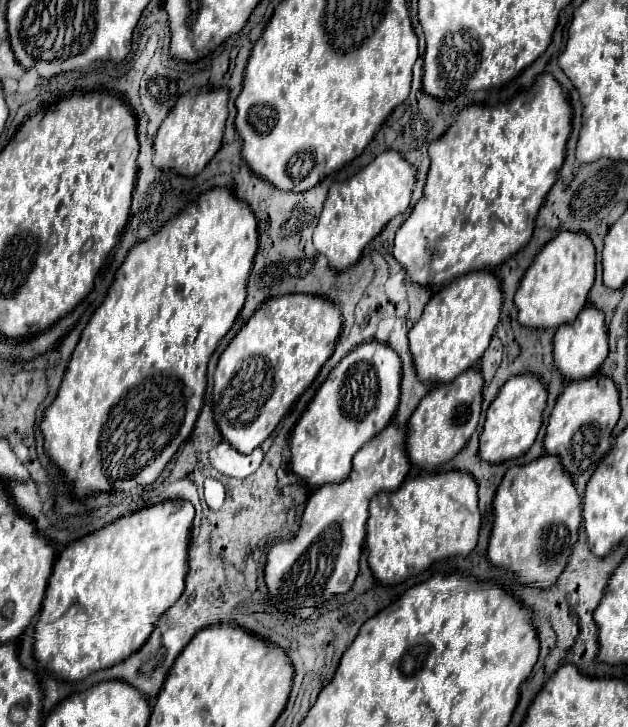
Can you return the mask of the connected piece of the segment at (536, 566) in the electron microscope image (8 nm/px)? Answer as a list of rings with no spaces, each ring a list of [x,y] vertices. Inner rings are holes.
[[[552,455],[528,465],[510,467],[494,497],[494,529],[488,543],[488,561],[508,569],[522,585],[548,589],[564,571],[582,521],[582,499],[572,477]]]

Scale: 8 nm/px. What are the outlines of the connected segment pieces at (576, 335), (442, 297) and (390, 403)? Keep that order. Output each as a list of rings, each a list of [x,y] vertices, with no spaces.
[[[588,305],[580,311],[580,315],[574,319],[574,323],[558,327],[556,335],[554,335],[552,355],[554,355],[554,365],[568,381],[586,379],[586,377],[596,375],[608,355],[608,333],[606,333],[604,313],[600,309]]]
[[[472,271],[456,277],[440,289],[424,307],[420,321],[410,329],[410,351],[414,355],[416,373],[422,381],[448,383],[480,361],[490,345],[494,329],[500,321],[502,291],[498,279],[490,271]]]
[[[378,341],[352,349],[326,377],[312,403],[300,415],[290,439],[290,469],[310,487],[344,481],[354,453],[392,423],[400,399],[400,357]]]

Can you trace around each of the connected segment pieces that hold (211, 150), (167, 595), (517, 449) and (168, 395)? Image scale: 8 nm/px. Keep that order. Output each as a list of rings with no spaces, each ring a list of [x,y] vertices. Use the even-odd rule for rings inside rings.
[[[192,89],[176,103],[176,109],[164,119],[154,141],[154,165],[158,169],[172,169],[182,177],[196,177],[208,161],[216,155],[222,143],[224,121],[228,117],[226,89]]]
[[[162,501],[70,543],[58,557],[34,633],[34,659],[62,681],[80,681],[90,673],[108,669],[144,645],[160,615],[184,591],[188,569],[188,541],[194,507],[188,501]]]
[[[526,373],[510,377],[502,385],[498,397],[488,407],[484,429],[480,435],[478,457],[486,463],[502,463],[524,455],[536,441],[538,429],[542,425],[544,407],[546,407],[546,387],[540,383],[536,375]]]
[[[218,187],[210,189],[200,195],[196,205],[190,205],[186,211],[178,213],[164,229],[154,233],[152,237],[144,239],[140,245],[132,247],[120,269],[116,271],[114,283],[102,301],[102,305],[94,311],[90,323],[86,325],[72,359],[66,365],[66,373],[60,385],[60,391],[52,405],[46,409],[44,419],[40,423],[40,429],[44,433],[44,449],[52,457],[52,461],[62,469],[64,477],[70,483],[72,495],[78,499],[86,499],[92,493],[108,493],[108,491],[126,491],[132,487],[146,487],[154,483],[172,455],[178,451],[178,447],[188,439],[188,435],[194,429],[194,423],[198,419],[198,411],[202,407],[202,397],[206,391],[206,369],[208,369],[208,359],[218,347],[220,339],[230,331],[234,325],[244,301],[246,301],[246,281],[248,273],[252,269],[254,253],[258,249],[258,223],[254,213],[248,209],[248,205],[240,199],[236,199],[228,189]]]

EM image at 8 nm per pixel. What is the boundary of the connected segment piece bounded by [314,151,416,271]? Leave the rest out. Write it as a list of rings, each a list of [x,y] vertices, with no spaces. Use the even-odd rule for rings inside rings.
[[[384,151],[352,179],[334,183],[314,229],[316,251],[326,255],[330,267],[346,271],[360,259],[362,249],[384,229],[384,225],[408,209],[414,181],[414,167],[398,151]]]

